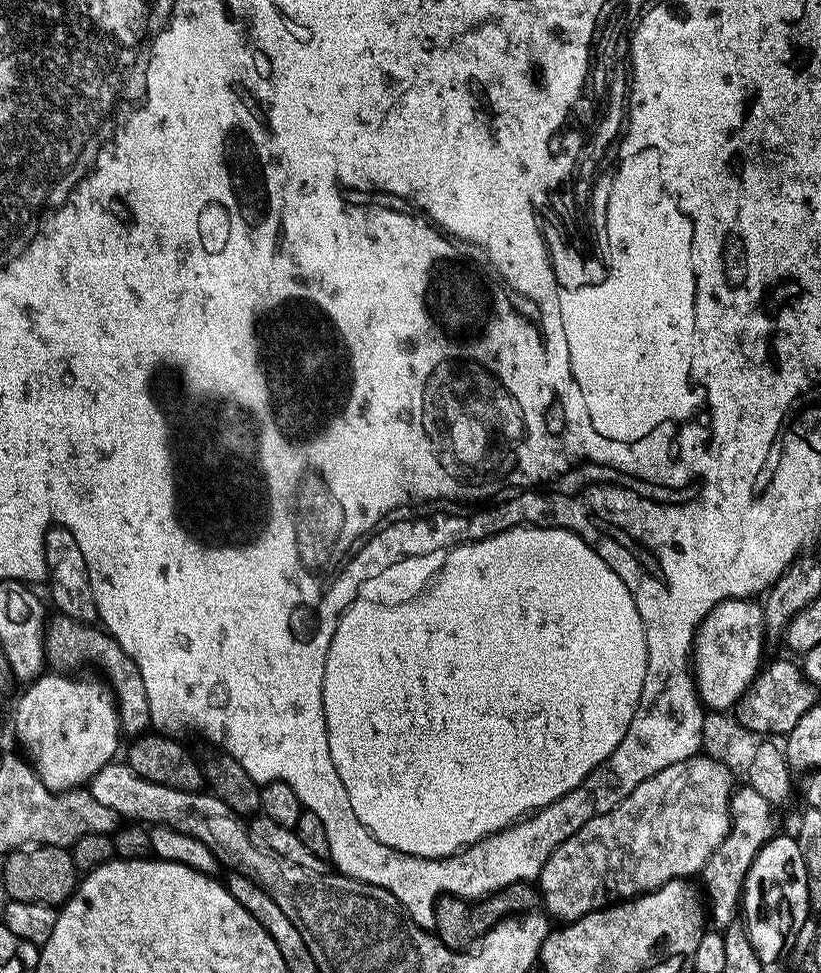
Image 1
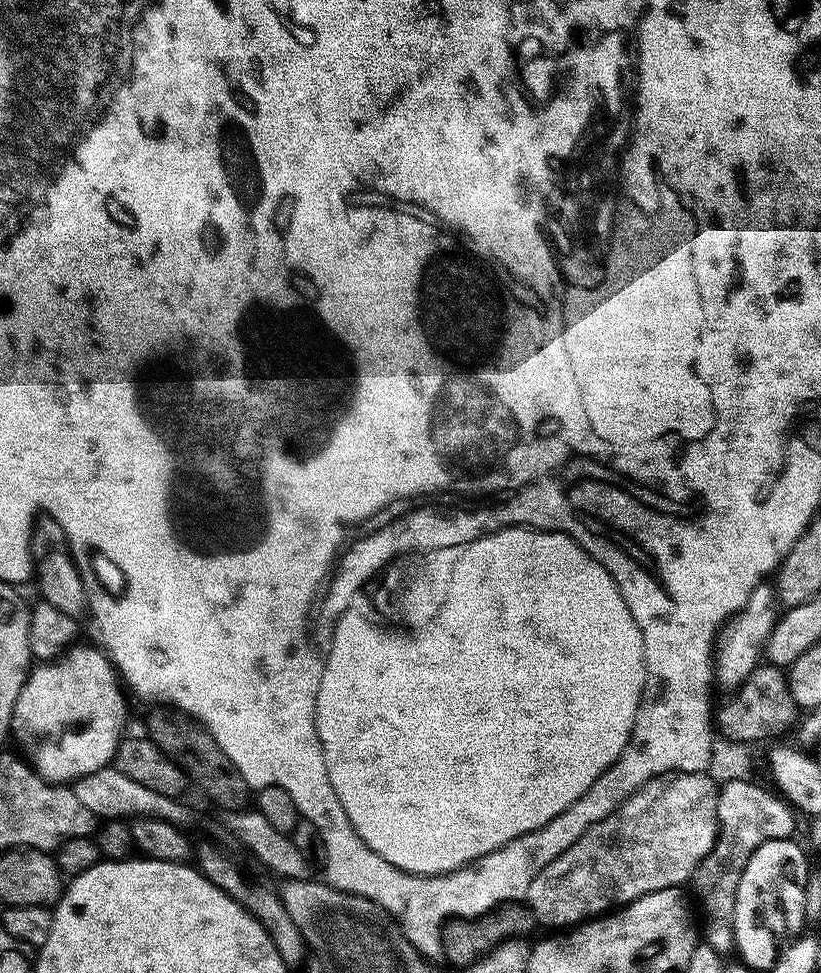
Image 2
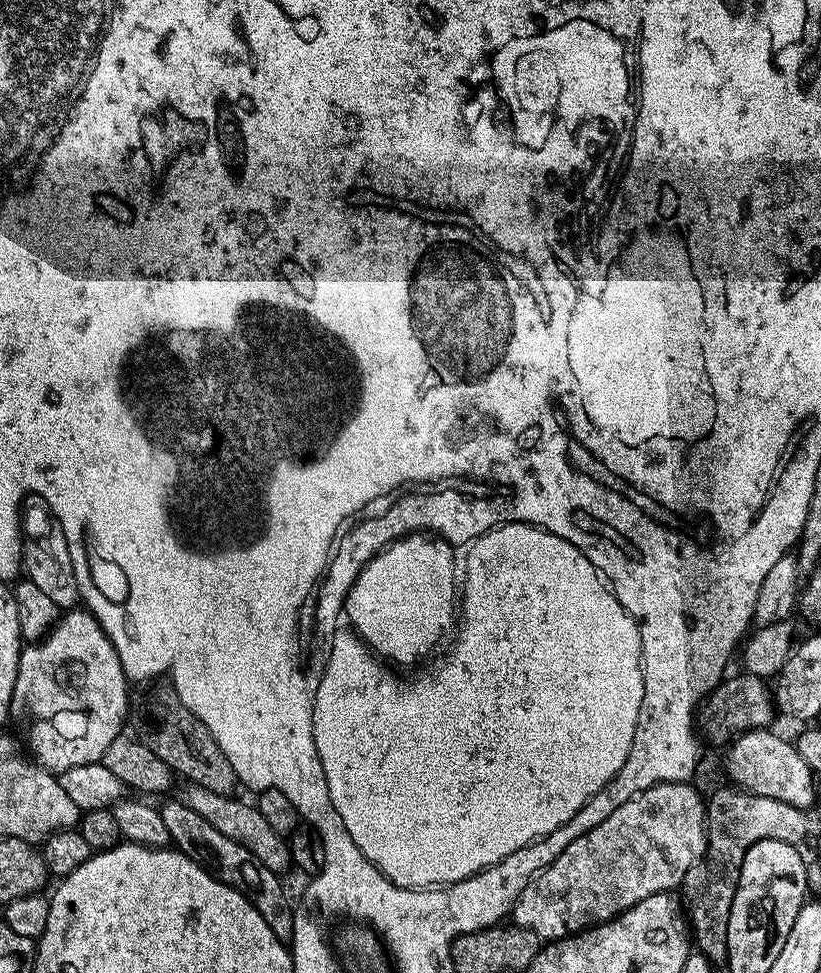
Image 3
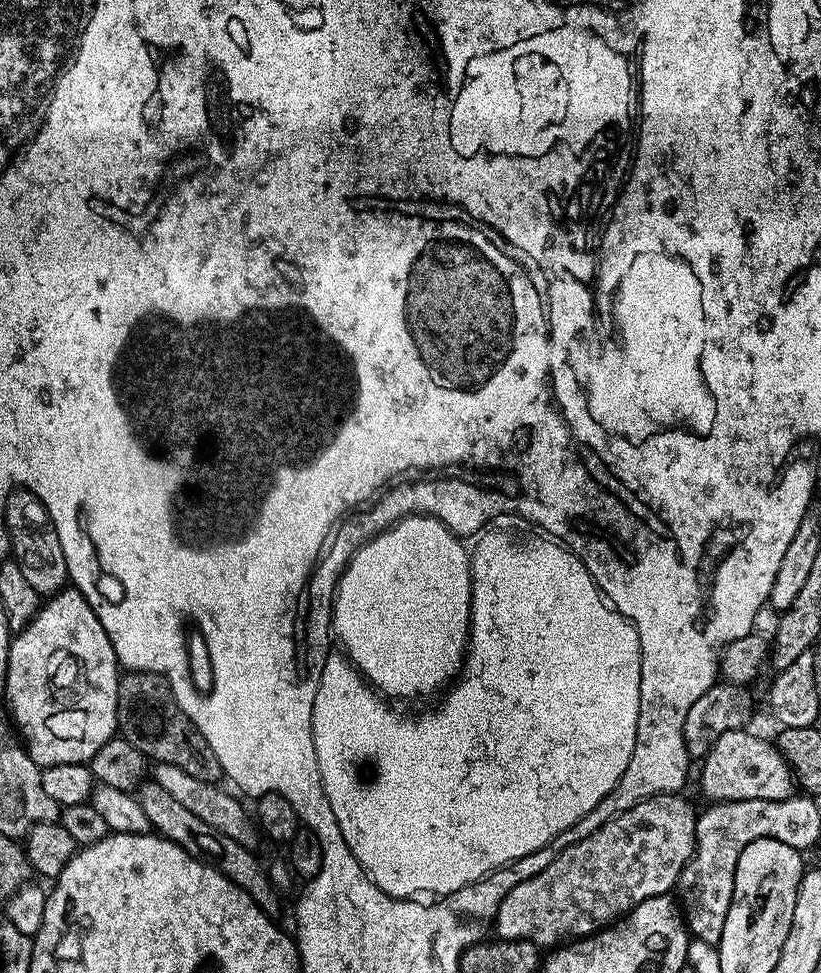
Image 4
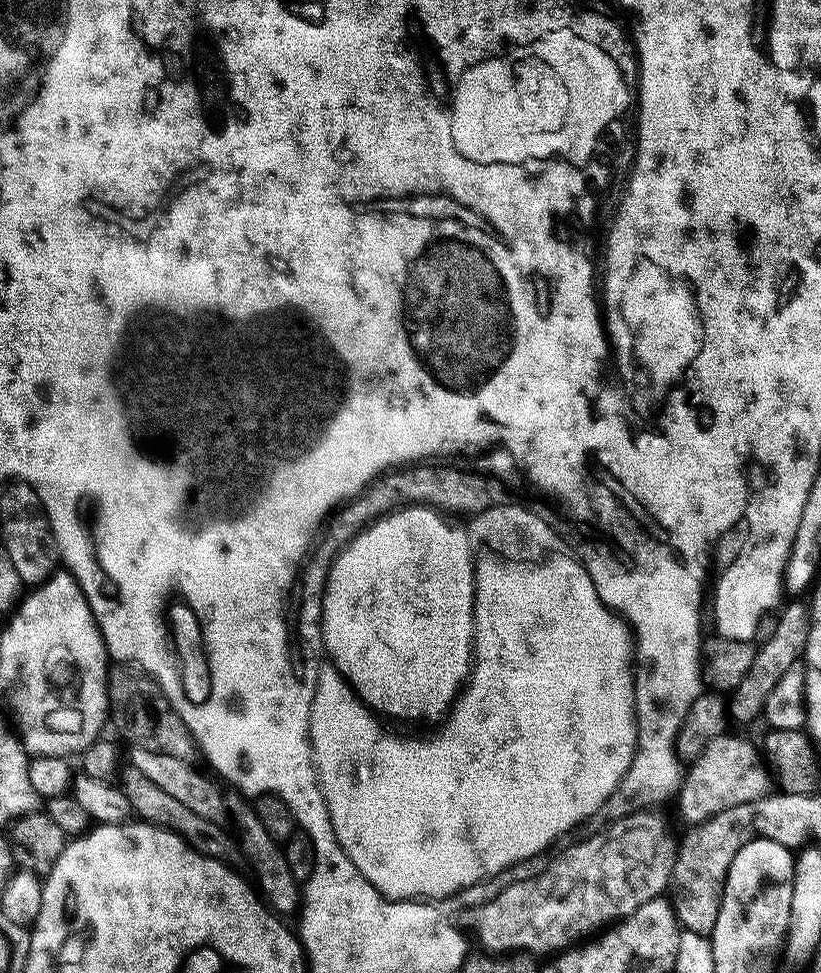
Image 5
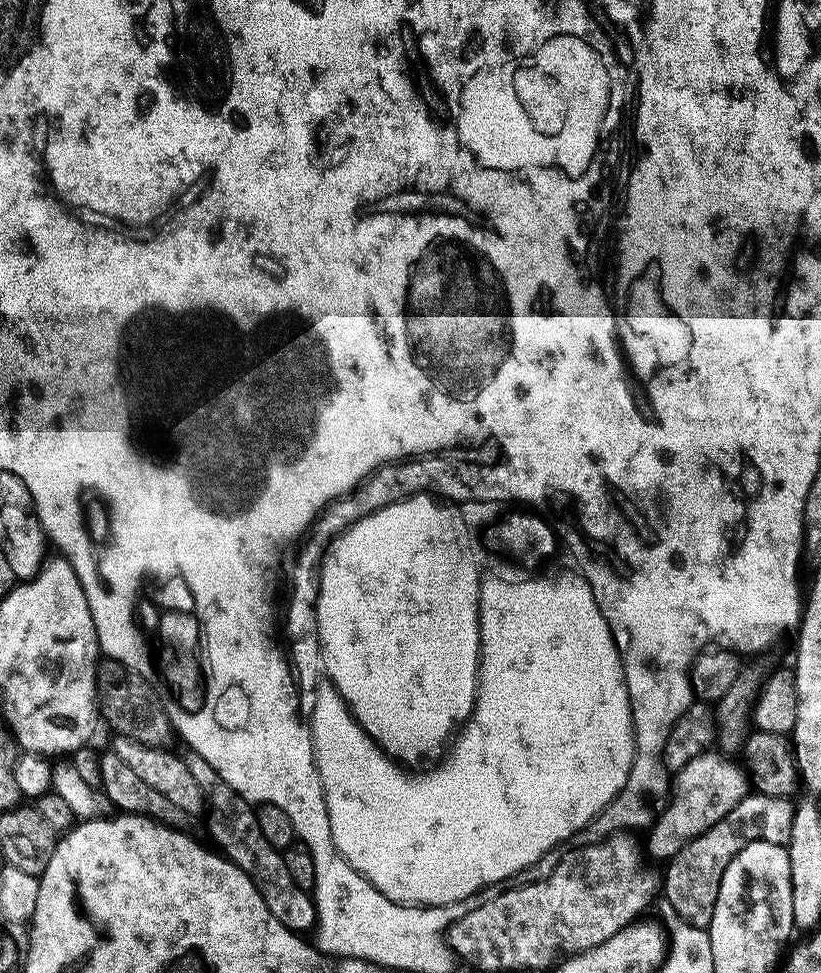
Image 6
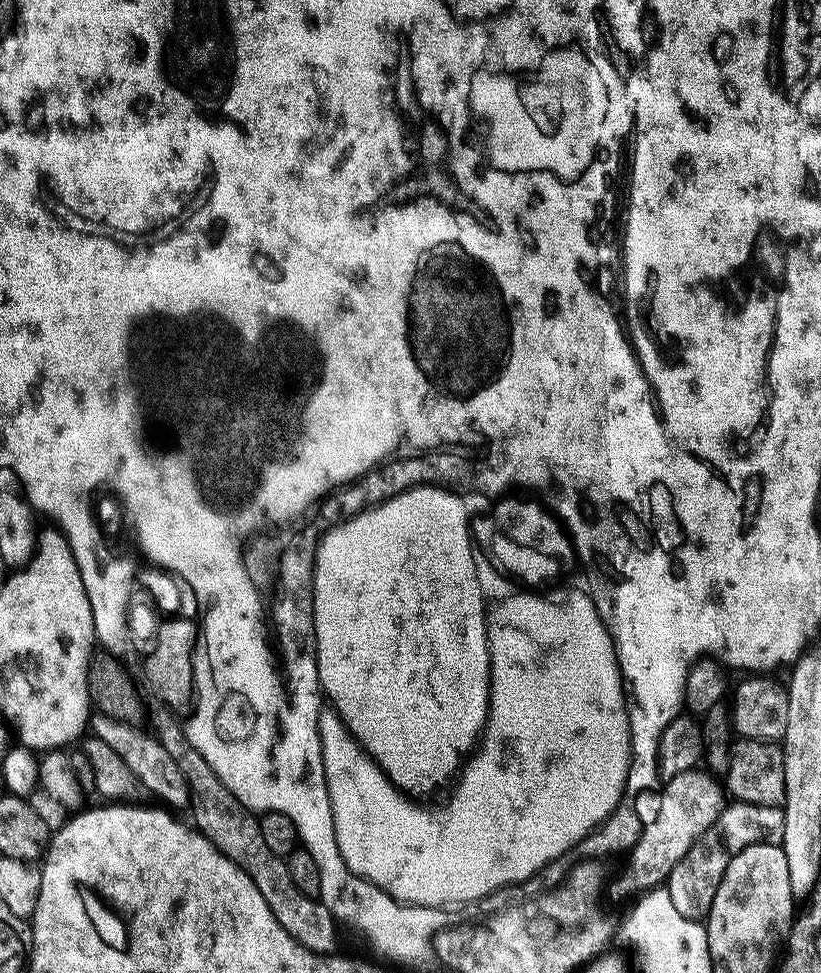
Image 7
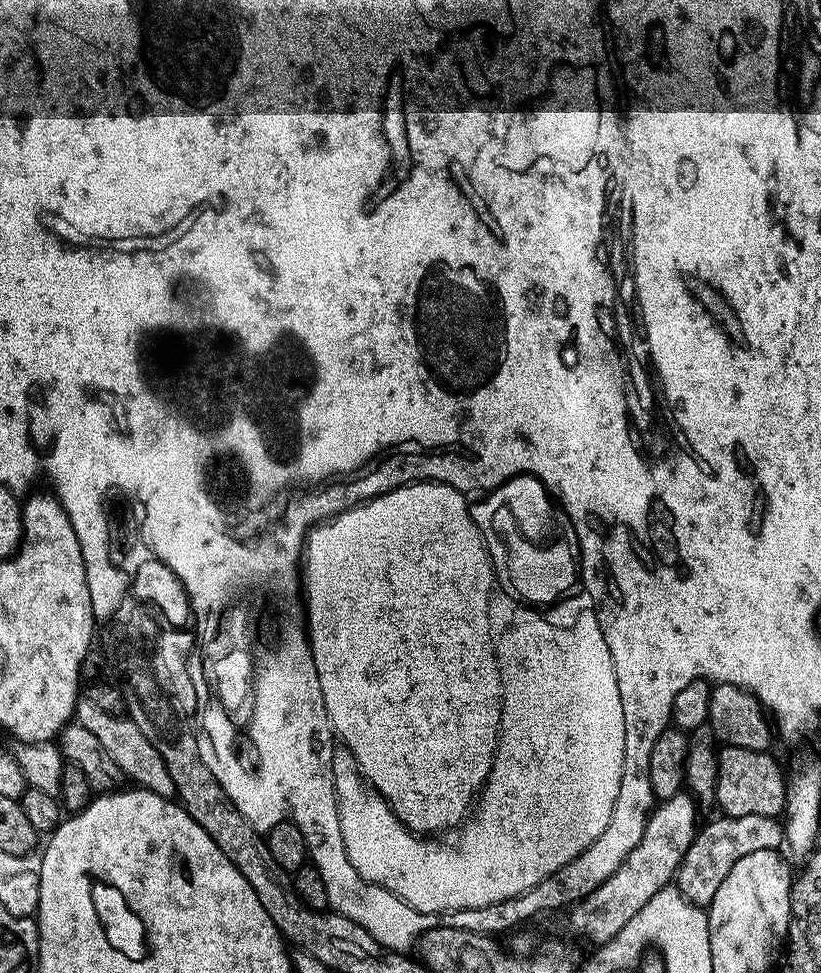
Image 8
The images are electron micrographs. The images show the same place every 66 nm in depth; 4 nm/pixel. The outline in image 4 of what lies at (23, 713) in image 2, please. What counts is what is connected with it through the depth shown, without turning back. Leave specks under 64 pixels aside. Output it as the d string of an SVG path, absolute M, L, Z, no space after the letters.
M65 586L59 592L47 597L37 608L35 616L13 635L12 644L8 647L8 669L6 670L6 686L3 695L8 695L8 704L12 707L12 716L15 727L20 727L22 744L34 763L41 769L46 769L54 764L88 764L106 746L106 742L117 735L116 715L118 714L118 686L122 675L122 665L114 654L114 646L102 626L98 622L98 614L90 606L90 602L75 586Z

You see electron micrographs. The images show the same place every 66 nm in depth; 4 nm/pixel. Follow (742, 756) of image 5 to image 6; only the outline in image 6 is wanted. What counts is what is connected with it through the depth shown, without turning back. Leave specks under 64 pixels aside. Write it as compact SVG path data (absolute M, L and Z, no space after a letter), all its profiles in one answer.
M708 751L691 759L685 767L677 769L676 784L672 786L667 806L655 822L648 838L649 854L666 862L676 856L694 837L701 836L715 822L721 821L738 802L750 792L745 771L715 751Z

